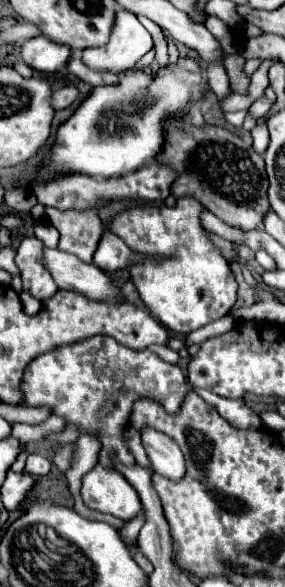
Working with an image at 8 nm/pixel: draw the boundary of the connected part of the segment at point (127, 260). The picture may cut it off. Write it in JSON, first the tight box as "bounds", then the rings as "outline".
{"bounds":[94,232,136,274],"outline":[[[104,232],[96,254],[94,254],[94,264],[100,266],[100,270],[112,274],[116,270],[124,270],[128,264],[136,262],[136,254],[122,242],[120,236],[112,234],[112,232]]]}

